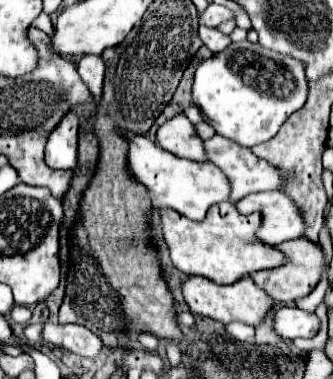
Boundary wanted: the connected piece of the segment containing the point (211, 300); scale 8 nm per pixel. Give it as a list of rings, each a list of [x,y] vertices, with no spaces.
[[[190,276],[184,284],[182,284],[182,292],[184,292],[184,300],[186,304],[190,306],[190,310],[194,314],[200,314],[200,316],[208,316],[208,318],[214,318],[214,320],[220,320],[224,324],[232,322],[232,320],[238,320],[238,322],[244,322],[244,324],[250,324],[250,326],[256,326],[260,324],[266,314],[272,310],[272,306],[276,304],[262,288],[258,288],[254,284],[252,278],[242,278],[230,286],[220,286],[220,284],[214,284],[210,282],[208,278],[202,278],[202,276]]]

